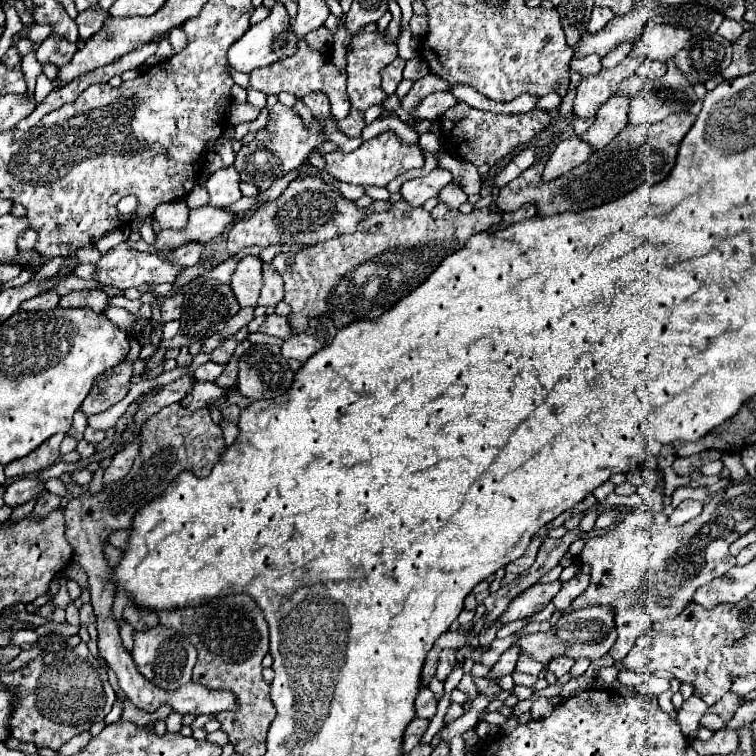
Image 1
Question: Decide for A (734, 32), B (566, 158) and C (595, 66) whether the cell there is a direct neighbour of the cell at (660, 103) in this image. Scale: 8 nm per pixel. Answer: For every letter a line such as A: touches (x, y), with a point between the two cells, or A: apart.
A: apart
B: apart
C: apart

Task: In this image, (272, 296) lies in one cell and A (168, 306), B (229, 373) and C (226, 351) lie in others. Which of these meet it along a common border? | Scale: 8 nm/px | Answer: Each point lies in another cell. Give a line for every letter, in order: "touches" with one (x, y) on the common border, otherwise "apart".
A: apart
B: apart
C: apart

